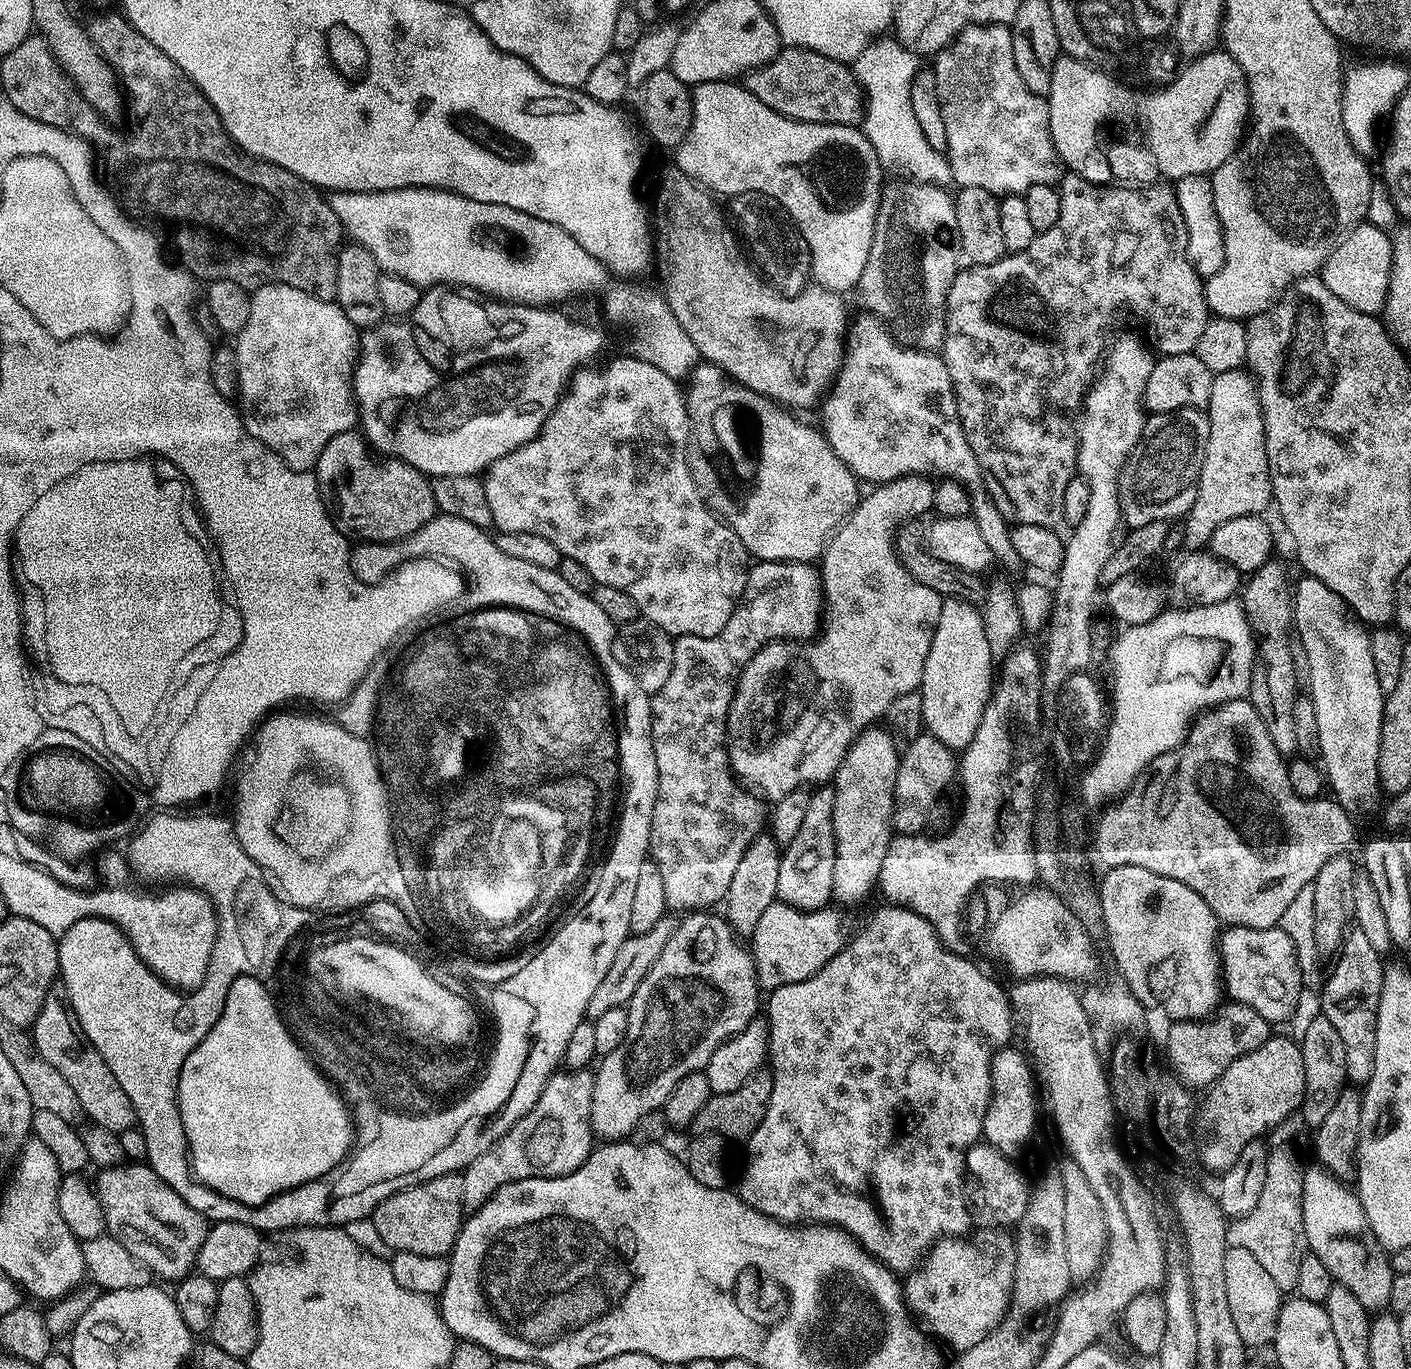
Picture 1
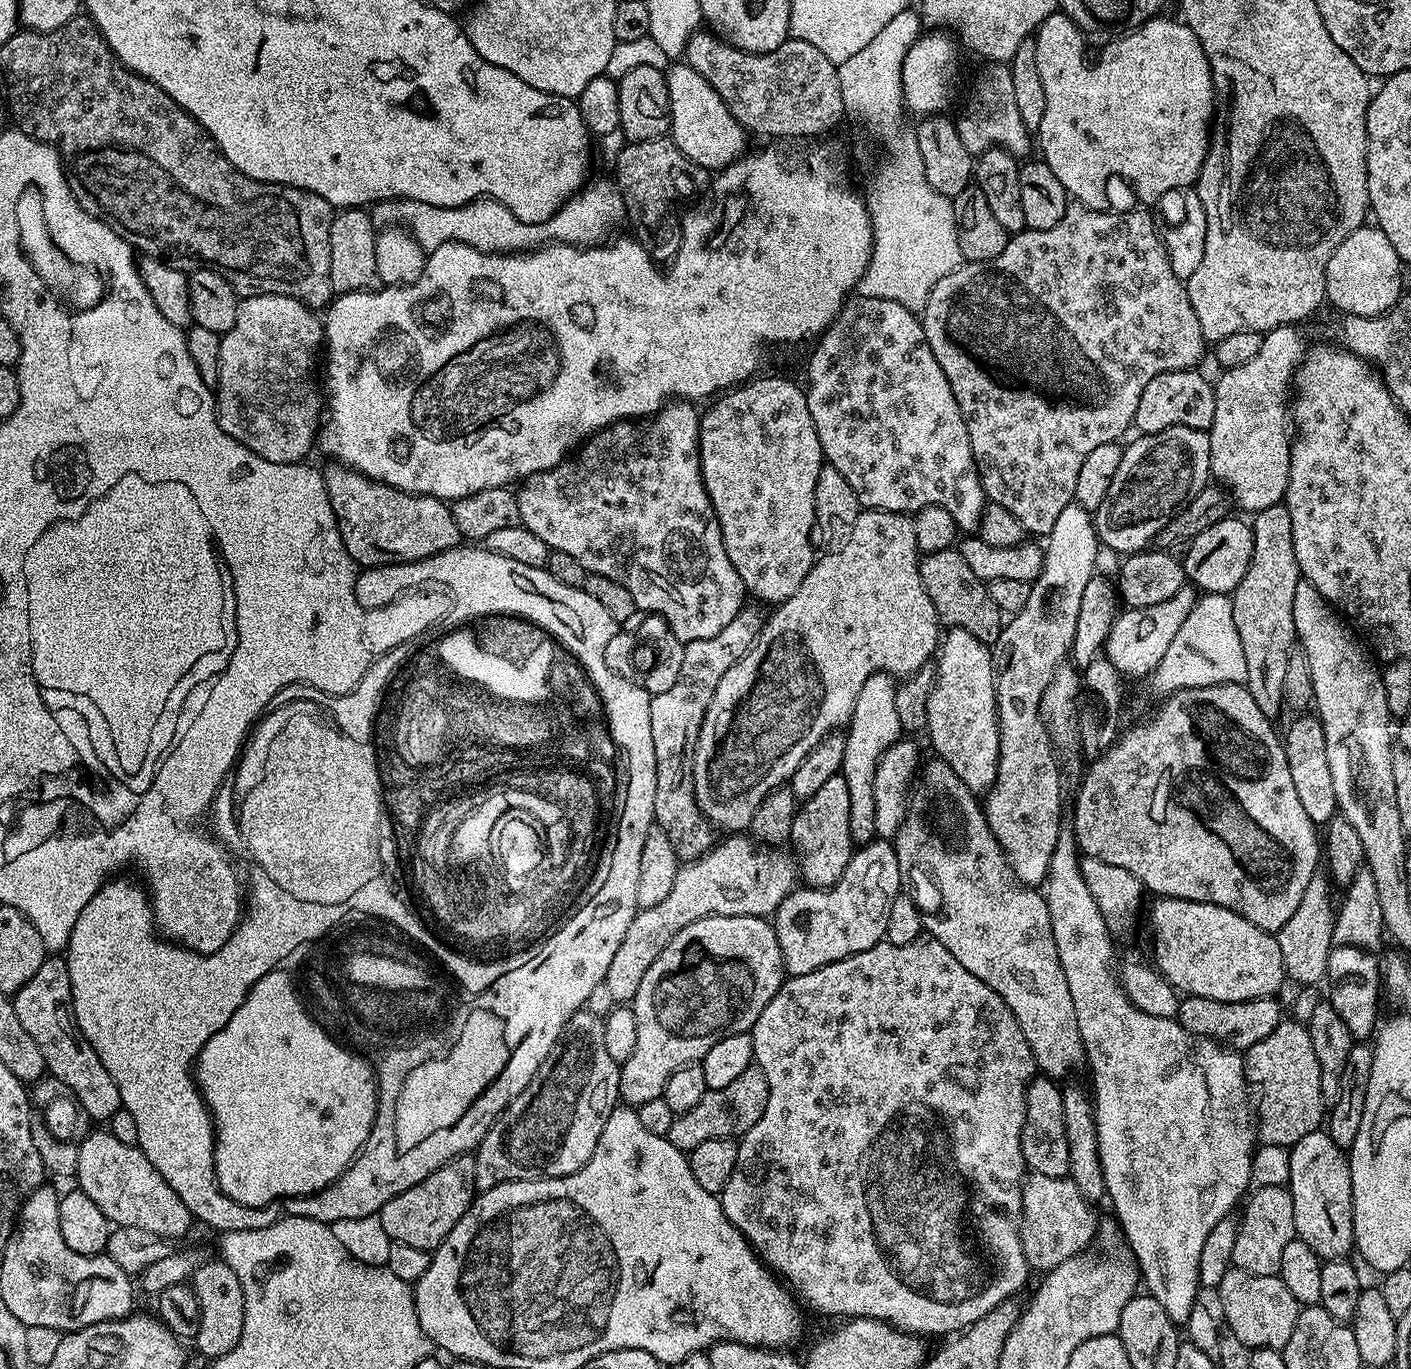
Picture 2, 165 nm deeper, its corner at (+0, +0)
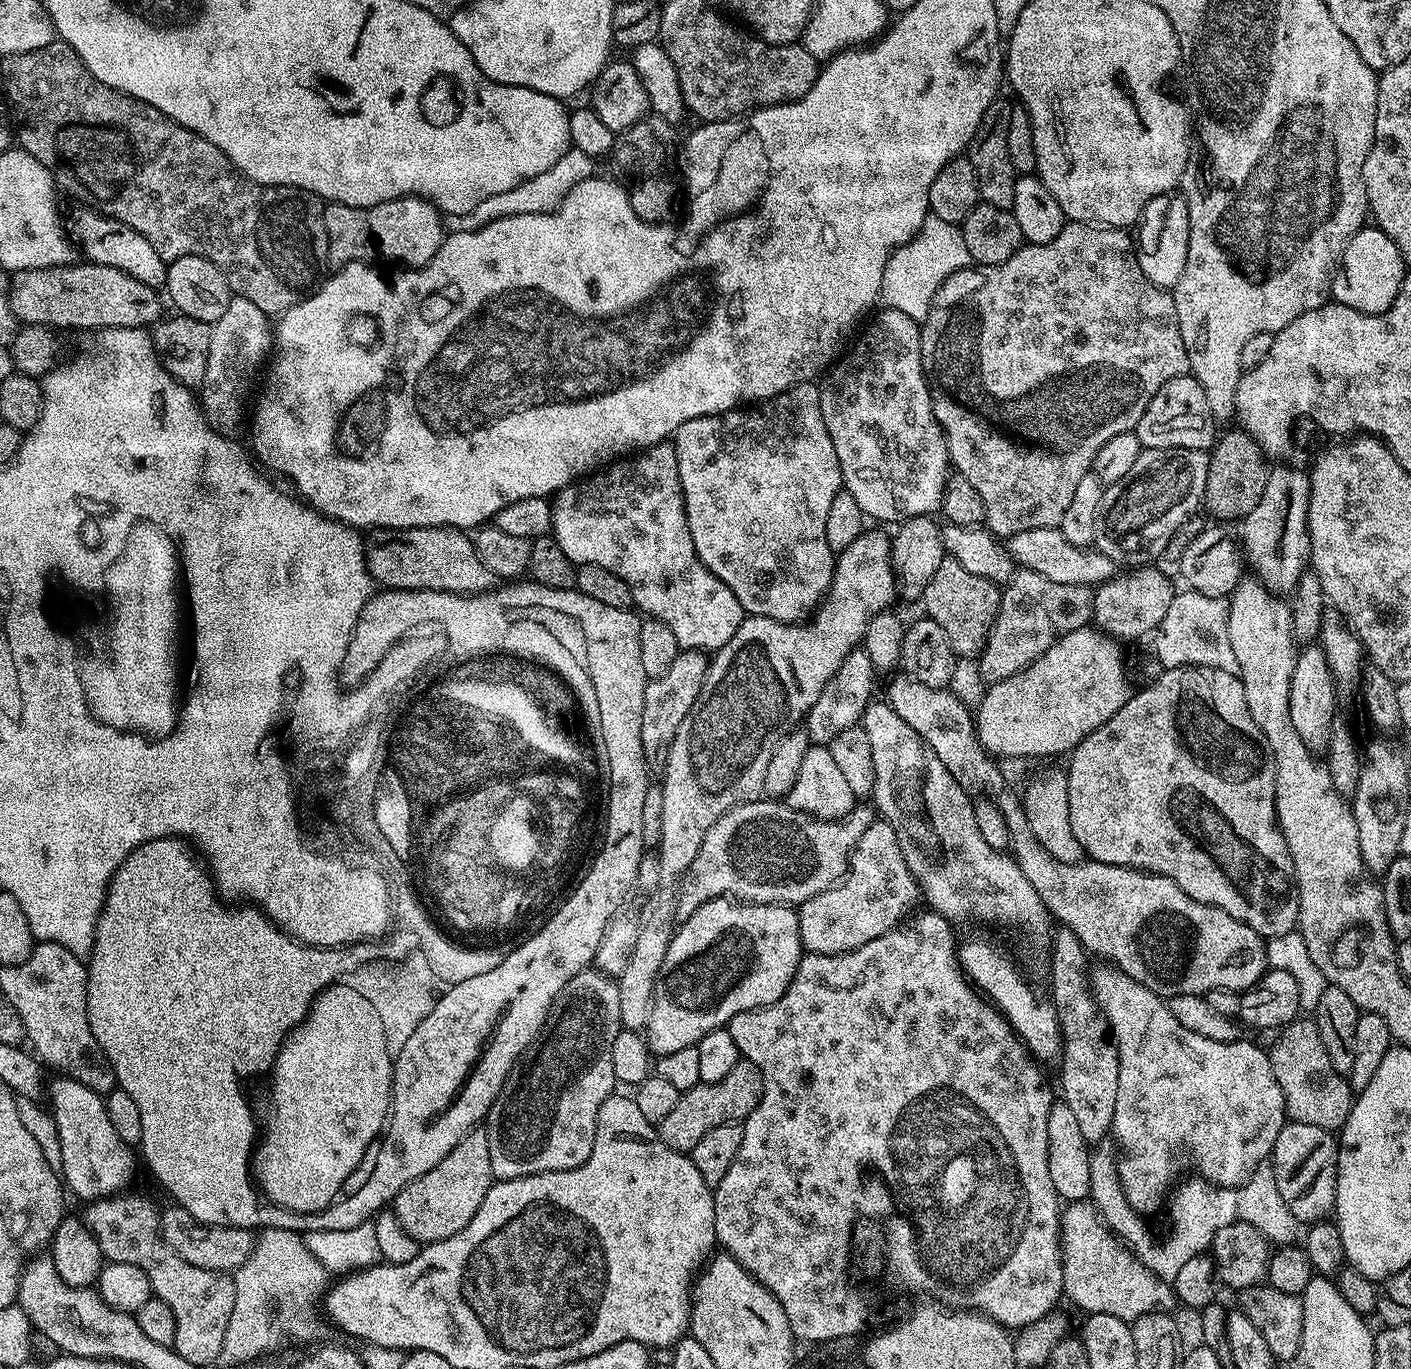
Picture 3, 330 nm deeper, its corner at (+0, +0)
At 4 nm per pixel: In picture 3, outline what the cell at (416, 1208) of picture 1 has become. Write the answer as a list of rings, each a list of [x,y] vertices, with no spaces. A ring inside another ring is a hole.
[[[477,1126],[434,1166],[414,1182],[410,1182],[396,1195],[394,1211],[402,1230],[421,1245],[437,1244],[440,1240],[458,1234],[478,1214],[478,1206],[486,1198],[494,1183],[490,1166],[490,1142],[487,1127]]]

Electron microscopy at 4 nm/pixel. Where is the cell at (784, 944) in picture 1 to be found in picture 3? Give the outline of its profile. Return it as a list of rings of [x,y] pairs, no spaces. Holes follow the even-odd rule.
[[[877,818],[866,834],[862,834],[858,846],[852,851],[852,859],[848,861],[848,875],[835,888],[827,888],[822,894],[799,905],[800,941],[804,944],[804,951],[838,956],[842,952],[852,952],[855,948],[866,946],[866,942],[874,942],[874,938],[897,927],[915,900],[918,900],[918,885],[906,866],[906,858],[902,858],[898,834],[894,834],[894,826]]]

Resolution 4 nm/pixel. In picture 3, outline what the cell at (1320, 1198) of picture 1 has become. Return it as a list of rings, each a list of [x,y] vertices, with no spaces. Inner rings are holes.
[[[1285,1123],[1272,1147],[1270,1163],[1282,1202],[1298,1222],[1311,1226],[1333,1215],[1336,1207],[1336,1153],[1338,1140],[1327,1128]]]

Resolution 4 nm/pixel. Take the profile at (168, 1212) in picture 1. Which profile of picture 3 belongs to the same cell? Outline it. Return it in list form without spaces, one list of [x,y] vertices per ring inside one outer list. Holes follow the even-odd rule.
[[[56,1078],[56,1081],[52,1084],[52,1104],[50,1103],[50,1111],[52,1114],[52,1119],[56,1122],[56,1129],[58,1130],[58,1142],[62,1142],[62,1180],[66,1185],[67,1191],[72,1192],[76,1196],[81,1196],[84,1202],[91,1202],[94,1200],[102,1200],[110,1196],[115,1196],[117,1194],[123,1193],[124,1188],[132,1180],[132,1175],[136,1172],[136,1160],[138,1164],[138,1156],[134,1153],[133,1145],[122,1142],[122,1138],[118,1138],[118,1133],[114,1131],[114,1125],[110,1122],[110,1118],[106,1114],[106,1106],[104,1105],[104,1096],[101,1093],[90,1090],[86,1086],[82,1086],[82,1082],[77,1080],[69,1080],[67,1078]]]

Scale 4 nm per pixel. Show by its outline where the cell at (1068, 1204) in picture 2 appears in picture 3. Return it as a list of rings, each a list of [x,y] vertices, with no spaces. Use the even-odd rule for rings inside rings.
[[[1073,1200],[1061,1211],[1060,1266],[1064,1296],[1074,1307],[1081,1308],[1084,1314],[1110,1314],[1113,1318],[1131,1322],[1142,1314],[1171,1313],[1172,1307],[1177,1307],[1178,1301],[1173,1285],[1151,1272],[1131,1247],[1104,1223],[1096,1205],[1088,1200]]]

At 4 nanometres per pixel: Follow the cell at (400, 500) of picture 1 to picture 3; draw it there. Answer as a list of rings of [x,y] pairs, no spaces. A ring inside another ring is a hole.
[[[418,526],[377,528],[364,540],[364,561],[373,581],[381,589],[434,590],[479,594],[493,587],[494,578],[478,558],[473,537],[459,528]]]

